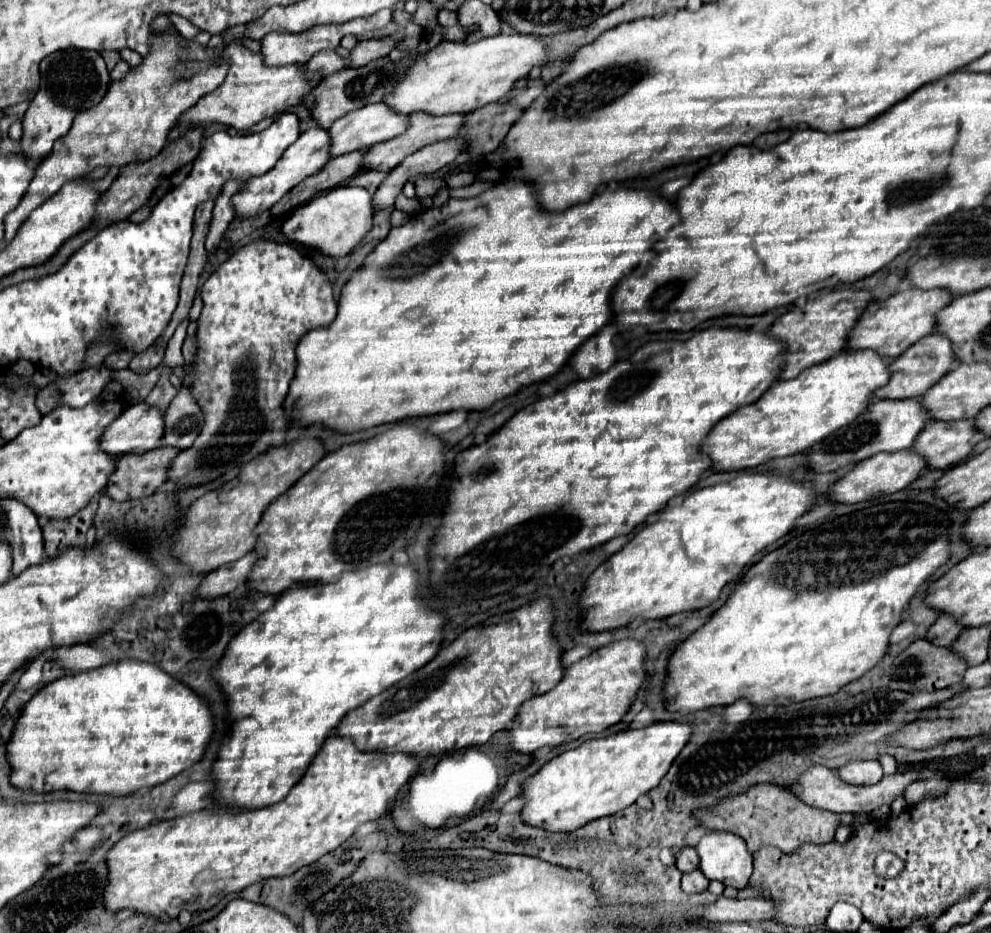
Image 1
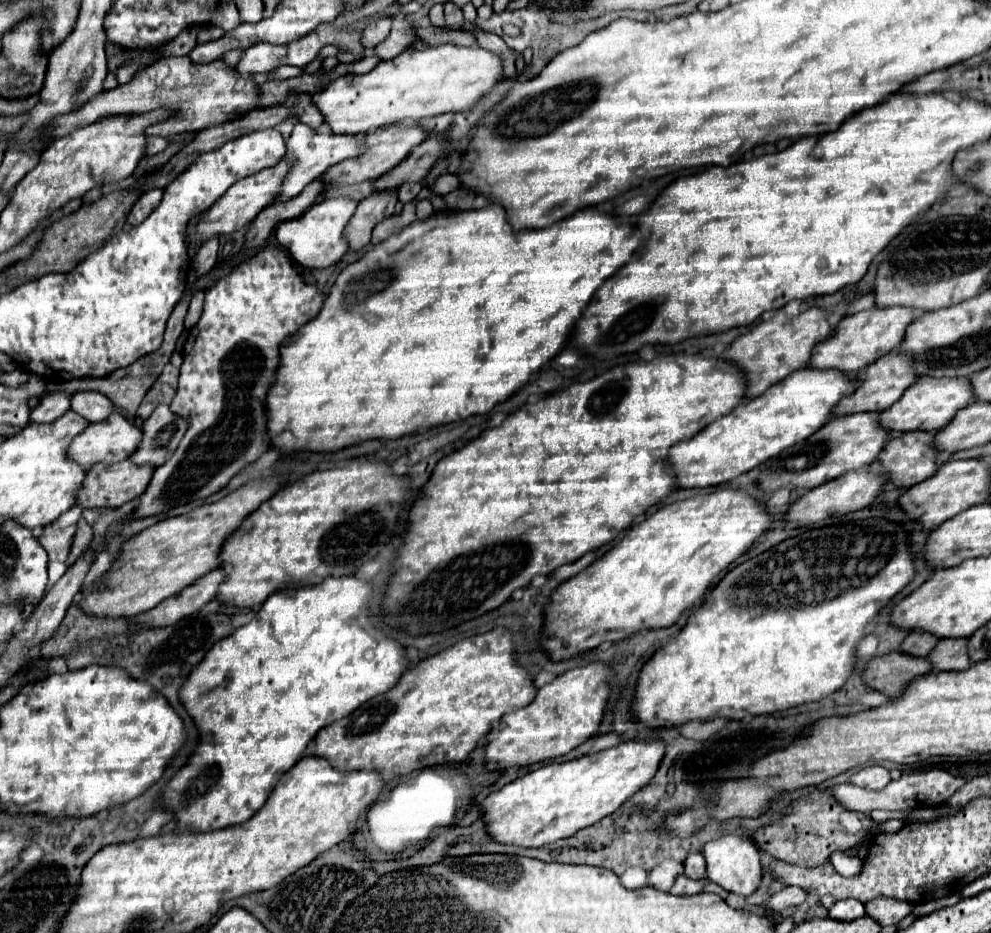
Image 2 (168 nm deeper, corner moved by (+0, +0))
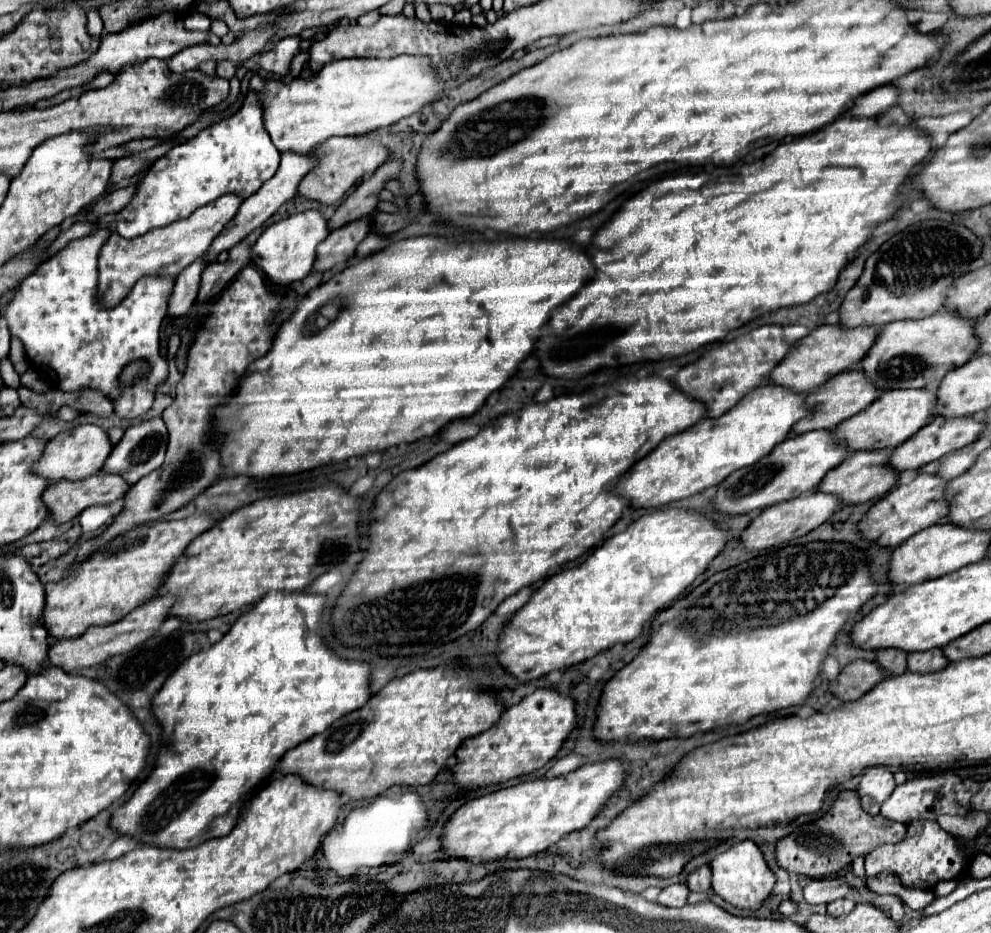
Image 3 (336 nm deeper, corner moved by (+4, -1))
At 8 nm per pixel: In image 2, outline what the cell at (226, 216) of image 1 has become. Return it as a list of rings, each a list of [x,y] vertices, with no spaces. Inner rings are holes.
[[[214,236],[214,238],[206,240],[206,242],[204,242],[204,244],[198,248],[198,252],[196,252],[194,260],[192,260],[192,264],[194,264],[196,272],[198,272],[198,276],[204,276],[204,274],[208,274],[208,272],[212,270],[212,266],[216,264],[218,246],[220,246],[220,242],[218,242],[218,236]]]

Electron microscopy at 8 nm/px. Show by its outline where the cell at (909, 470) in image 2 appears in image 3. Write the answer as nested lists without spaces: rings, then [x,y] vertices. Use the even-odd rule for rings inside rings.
[[[886,449],[880,451],[856,451],[852,455],[848,455],[838,469],[834,467],[834,471],[826,473],[826,479],[822,479],[822,483],[818,485],[816,491],[830,491],[832,495],[838,495],[842,499],[842,505],[860,505],[872,499],[878,499],[882,495],[886,495],[896,483],[898,483],[898,473],[892,471],[890,467],[886,467],[890,453]]]

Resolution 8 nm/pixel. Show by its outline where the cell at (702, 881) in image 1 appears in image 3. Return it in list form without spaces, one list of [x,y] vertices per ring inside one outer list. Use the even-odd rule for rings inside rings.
[[[670,885],[670,887],[662,889],[656,903],[664,905],[664,907],[682,907],[682,905],[686,905],[686,897],[688,897],[686,885]]]

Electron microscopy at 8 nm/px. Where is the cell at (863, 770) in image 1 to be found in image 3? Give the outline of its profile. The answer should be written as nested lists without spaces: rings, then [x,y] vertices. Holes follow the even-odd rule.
[[[886,767],[866,769],[866,773],[862,775],[862,781],[860,781],[860,787],[858,787],[862,807],[870,815],[878,815],[882,803],[892,795],[894,787],[896,787],[894,775]]]

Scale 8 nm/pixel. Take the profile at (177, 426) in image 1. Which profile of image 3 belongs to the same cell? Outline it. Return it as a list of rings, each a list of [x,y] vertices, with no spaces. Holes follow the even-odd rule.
[[[160,417],[150,419],[150,421],[142,421],[142,423],[128,427],[124,431],[124,437],[114,445],[114,451],[110,453],[110,459],[106,459],[102,471],[122,475],[126,479],[126,483],[134,485],[138,479],[142,479],[144,475],[148,475],[150,471],[154,471],[156,467],[162,465],[166,445],[168,445],[168,431],[166,431],[164,421]]]

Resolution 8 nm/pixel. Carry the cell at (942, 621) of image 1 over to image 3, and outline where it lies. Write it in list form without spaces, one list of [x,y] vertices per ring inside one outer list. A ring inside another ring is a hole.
[[[884,649],[884,651],[878,653],[878,657],[874,661],[878,663],[878,667],[888,671],[890,675],[902,675],[908,669],[906,667],[906,657],[908,657],[908,653],[904,653],[904,651]]]

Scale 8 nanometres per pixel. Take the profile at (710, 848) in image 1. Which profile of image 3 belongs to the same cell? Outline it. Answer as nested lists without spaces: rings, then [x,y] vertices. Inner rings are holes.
[[[754,841],[736,843],[726,853],[720,853],[712,861],[710,867],[712,867],[712,889],[714,889],[714,893],[738,909],[750,909],[750,911],[760,909],[776,885],[776,875],[768,867],[762,851],[758,849],[758,845]]]

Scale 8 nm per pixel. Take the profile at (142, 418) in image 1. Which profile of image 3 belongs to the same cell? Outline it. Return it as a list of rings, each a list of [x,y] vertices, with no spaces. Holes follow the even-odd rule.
[[[80,425],[76,429],[58,433],[54,439],[50,439],[42,451],[42,457],[38,463],[34,463],[32,471],[34,475],[42,475],[48,481],[56,483],[58,479],[86,479],[94,473],[98,473],[106,461],[106,457],[112,451],[112,443],[106,437],[106,431],[96,425]]]

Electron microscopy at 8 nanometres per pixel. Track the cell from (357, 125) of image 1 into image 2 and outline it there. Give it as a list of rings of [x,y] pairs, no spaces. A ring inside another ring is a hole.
[[[298,122],[292,130],[290,140],[286,142],[286,150],[294,158],[294,164],[282,184],[282,194],[278,196],[278,200],[294,198],[298,192],[304,190],[306,184],[310,184],[314,178],[324,174],[326,168],[330,168],[342,160],[356,158],[362,152],[366,152],[364,138],[366,138],[366,134],[334,134],[328,124],[322,124],[320,128],[310,128],[310,126],[304,126],[302,122]]]

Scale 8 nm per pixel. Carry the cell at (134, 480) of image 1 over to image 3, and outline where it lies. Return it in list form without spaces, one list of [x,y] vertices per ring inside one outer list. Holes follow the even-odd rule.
[[[96,473],[80,481],[52,483],[42,493],[42,501],[50,507],[50,521],[62,525],[78,517],[86,507],[108,505],[120,499],[128,489],[130,485],[120,475]]]

